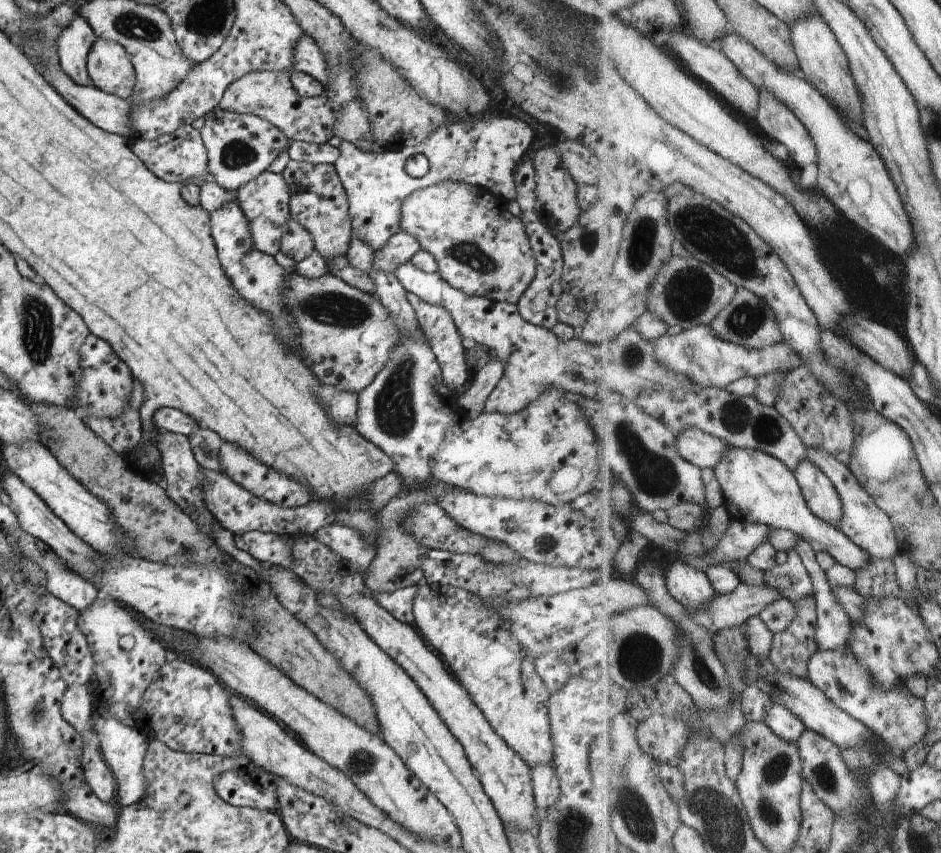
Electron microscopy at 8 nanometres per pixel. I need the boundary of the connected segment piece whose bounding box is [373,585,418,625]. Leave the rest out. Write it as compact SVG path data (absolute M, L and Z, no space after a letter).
M412 585L394 592L388 592L388 594L386 592L384 594L382 592L373 592L373 596L382 608L392 612L394 618L402 618L400 619L402 622L414 625L413 604L417 593L418 586Z

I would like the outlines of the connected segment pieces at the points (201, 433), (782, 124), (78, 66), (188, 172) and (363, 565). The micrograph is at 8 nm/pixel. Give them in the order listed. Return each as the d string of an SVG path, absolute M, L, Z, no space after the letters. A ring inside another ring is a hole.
M199 428L188 438L194 457L202 469L206 468L225 474L219 462L219 448L223 441L218 434L209 429Z
M761 92L761 106L755 116L768 135L790 149L800 168L820 163L820 148L813 133L774 92Z
M77 15L57 41L58 64L76 85L94 86L89 78L87 59L97 40L93 28L83 17Z
M183 125L175 132L160 136L152 141L136 138L131 148L133 154L136 154L154 175L165 182L184 185L192 178L192 180L196 180L196 185L201 187L212 180L208 169L207 151L200 132L192 128L191 125Z
M334 522L321 527L314 535L308 535L332 550L336 556L348 562L349 568L364 575L377 554L376 544L368 543L358 528Z

